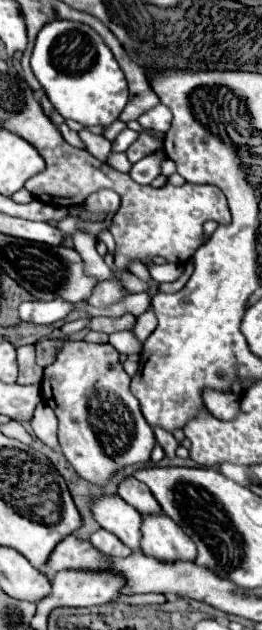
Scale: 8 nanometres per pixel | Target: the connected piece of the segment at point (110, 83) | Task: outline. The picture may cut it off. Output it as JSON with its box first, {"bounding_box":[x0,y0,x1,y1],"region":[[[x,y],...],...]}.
{"bounding_box":[30,20,128,128],"region":[[[52,20],[52,22],[48,22],[38,32],[30,64],[32,64],[34,76],[42,84],[48,100],[58,110],[58,114],[62,114],[64,118],[72,118],[86,128],[96,126],[96,124],[102,124],[102,126],[112,124],[114,120],[118,120],[120,112],[124,110],[124,106],[128,102],[128,82],[124,78],[124,72],[120,70],[116,58],[112,56],[112,52],[108,50],[108,46],[100,38],[100,34],[96,34],[88,24],[82,24],[76,20]]]}

